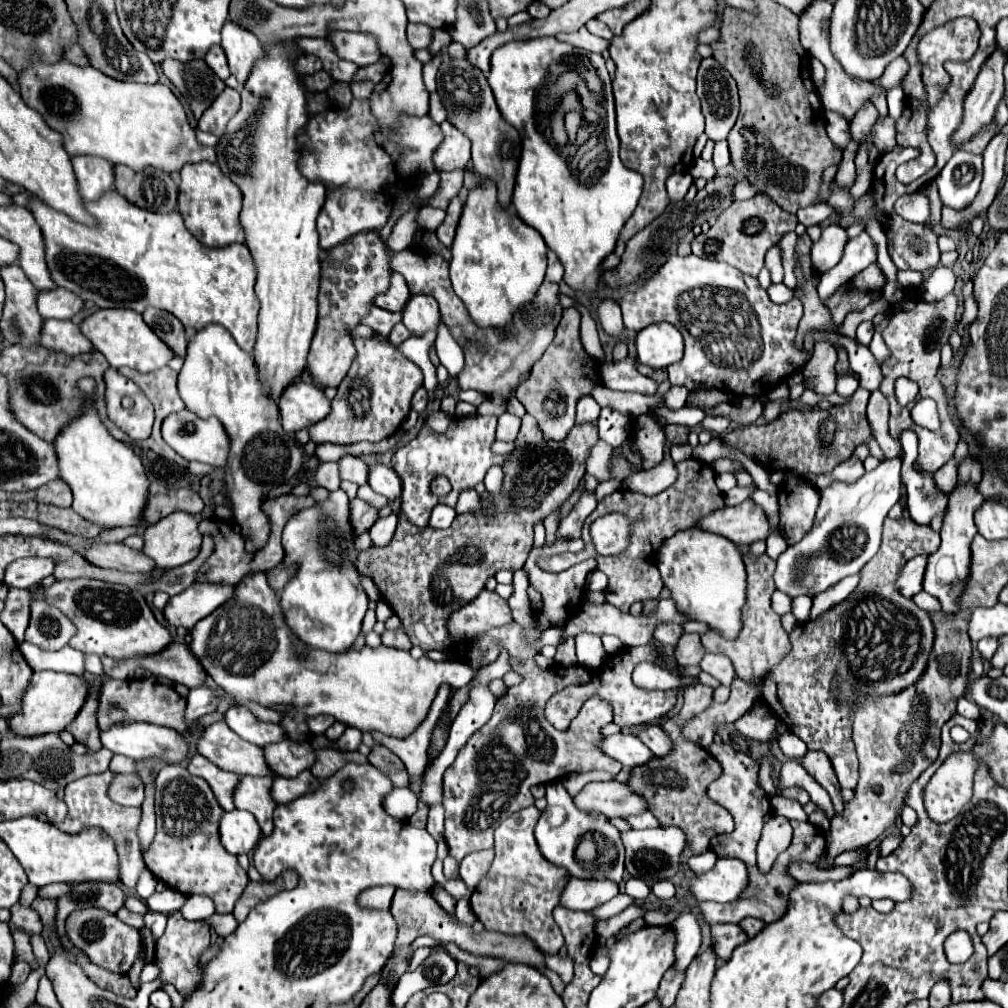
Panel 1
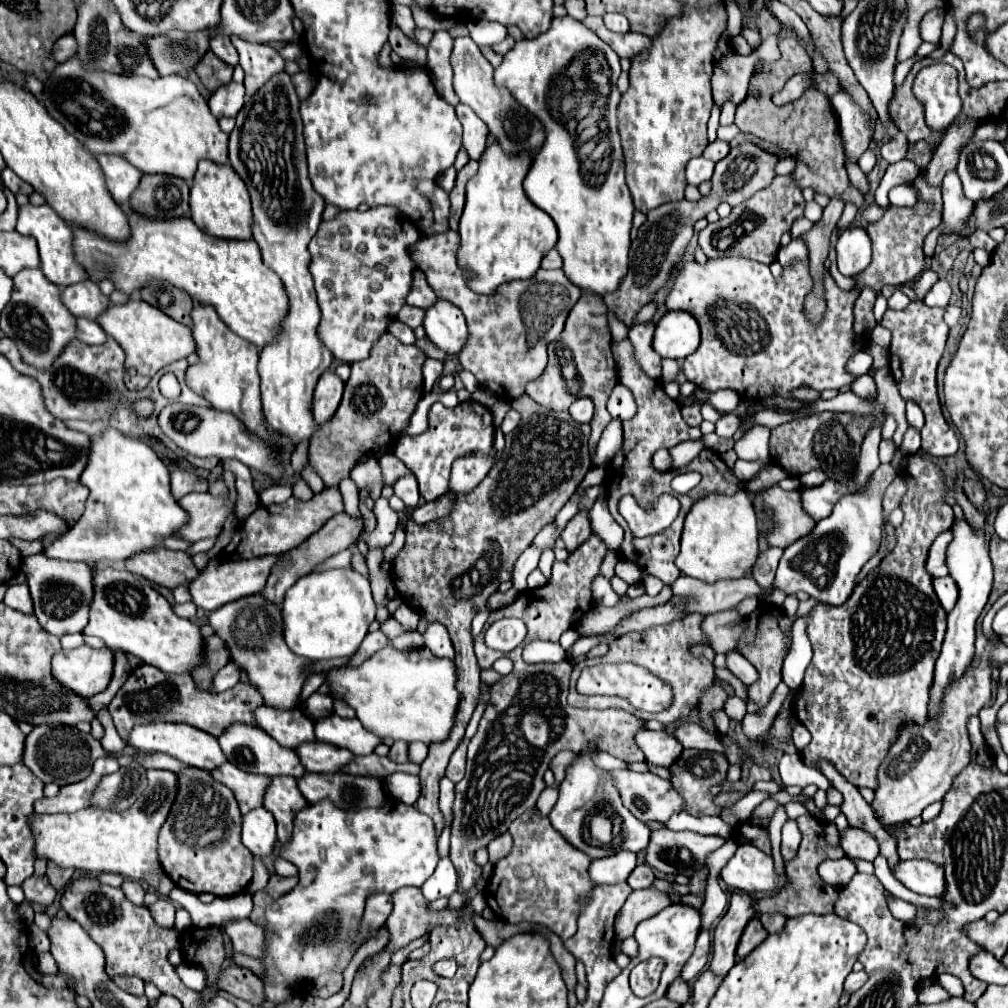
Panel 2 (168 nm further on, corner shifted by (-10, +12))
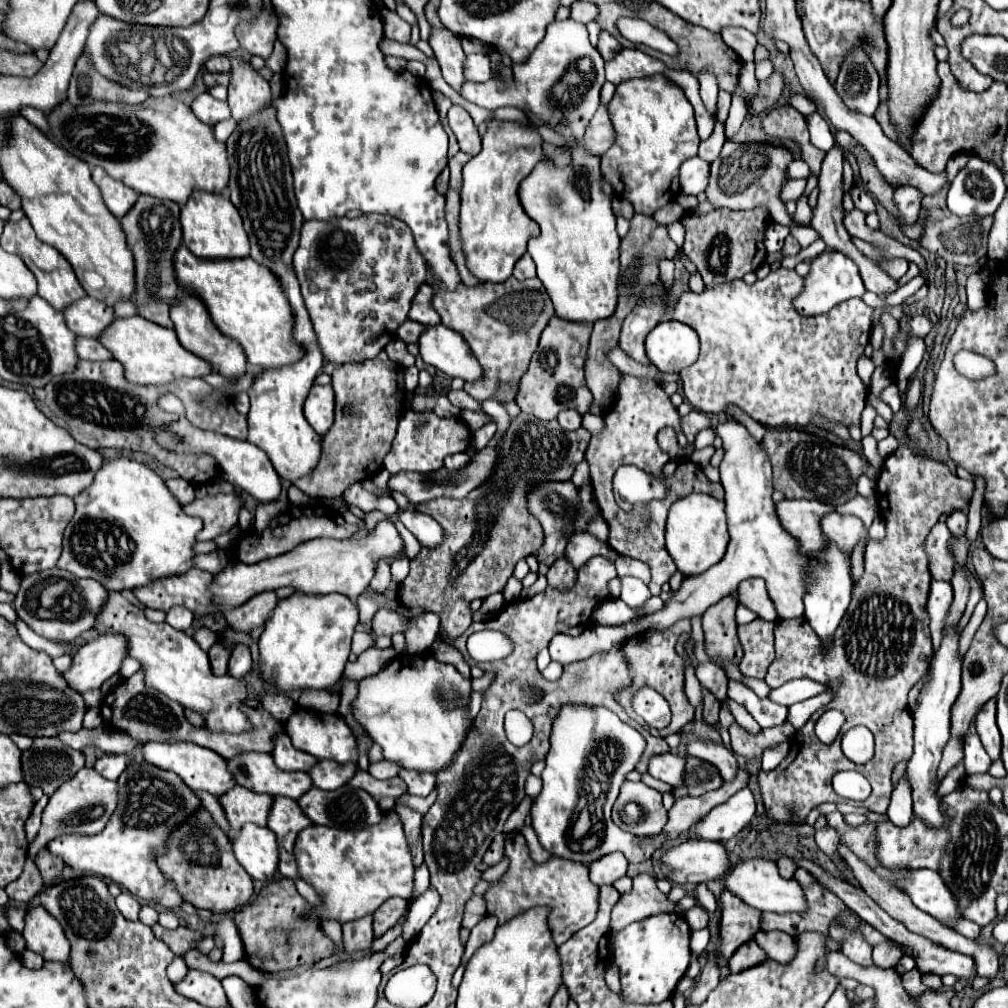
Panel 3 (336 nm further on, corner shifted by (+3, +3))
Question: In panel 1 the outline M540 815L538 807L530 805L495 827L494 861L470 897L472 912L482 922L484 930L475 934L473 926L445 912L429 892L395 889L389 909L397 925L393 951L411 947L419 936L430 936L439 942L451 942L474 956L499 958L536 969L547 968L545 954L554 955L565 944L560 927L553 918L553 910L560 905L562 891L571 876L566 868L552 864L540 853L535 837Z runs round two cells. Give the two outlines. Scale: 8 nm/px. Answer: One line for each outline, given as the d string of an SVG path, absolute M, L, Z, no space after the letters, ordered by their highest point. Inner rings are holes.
M530 805L515 812L495 827L494 861L470 897L470 906L485 930L531 939L545 954L556 954L565 944L564 936L553 918L561 894L570 880L566 868L552 864L540 853L535 837L541 811Z
M395 889L395 894L391 900L390 914L397 925L397 936L394 952L401 948L411 947L411 943L419 936L430 936L439 942L451 942L468 952L479 957L499 958L510 963L521 963L533 966L533 968L547 968L545 964L545 953L541 952L531 939L523 936L511 936L503 933L495 933L489 930L482 930L475 934L473 926L468 926L460 921L453 914L444 911L442 906L435 901L429 892L413 892L402 889Z

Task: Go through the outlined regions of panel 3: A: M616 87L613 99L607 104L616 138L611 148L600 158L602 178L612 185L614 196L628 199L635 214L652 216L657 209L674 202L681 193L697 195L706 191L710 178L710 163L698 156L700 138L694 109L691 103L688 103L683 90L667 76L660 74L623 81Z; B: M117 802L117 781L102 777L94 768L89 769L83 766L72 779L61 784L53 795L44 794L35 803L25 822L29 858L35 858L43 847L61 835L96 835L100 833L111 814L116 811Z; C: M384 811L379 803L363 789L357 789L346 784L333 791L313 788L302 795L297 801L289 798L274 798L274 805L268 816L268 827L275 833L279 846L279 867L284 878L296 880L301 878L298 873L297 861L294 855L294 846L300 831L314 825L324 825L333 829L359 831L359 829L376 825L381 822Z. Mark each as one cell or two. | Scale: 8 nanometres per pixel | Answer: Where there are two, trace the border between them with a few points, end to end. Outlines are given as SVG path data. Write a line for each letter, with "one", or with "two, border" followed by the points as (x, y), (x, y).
A: two, border (697, 156), (690, 156), (679, 166), (677, 178), (682, 192)
B: two, border (49, 796), (41, 812), (41, 821), (37, 834), (30, 844)
C: two, border (297, 801), (298, 807), (312, 823)

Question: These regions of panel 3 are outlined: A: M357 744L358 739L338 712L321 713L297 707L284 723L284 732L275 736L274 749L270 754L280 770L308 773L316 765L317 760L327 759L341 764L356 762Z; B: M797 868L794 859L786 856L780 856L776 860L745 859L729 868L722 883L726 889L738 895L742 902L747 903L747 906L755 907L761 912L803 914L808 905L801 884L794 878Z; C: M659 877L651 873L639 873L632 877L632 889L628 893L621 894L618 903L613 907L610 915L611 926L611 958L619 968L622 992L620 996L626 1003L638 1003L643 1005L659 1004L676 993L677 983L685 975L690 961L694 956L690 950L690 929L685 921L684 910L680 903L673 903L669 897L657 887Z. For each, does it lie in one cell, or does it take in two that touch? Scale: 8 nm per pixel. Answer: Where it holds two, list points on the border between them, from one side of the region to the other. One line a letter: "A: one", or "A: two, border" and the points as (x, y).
A: two, border (283, 732), (296, 748), (317, 759)
B: two, border (776, 860), (778, 872), (784, 878), (793, 878)
C: two, border (683, 915), (677, 912), (653, 914), (635, 920), (611, 933)

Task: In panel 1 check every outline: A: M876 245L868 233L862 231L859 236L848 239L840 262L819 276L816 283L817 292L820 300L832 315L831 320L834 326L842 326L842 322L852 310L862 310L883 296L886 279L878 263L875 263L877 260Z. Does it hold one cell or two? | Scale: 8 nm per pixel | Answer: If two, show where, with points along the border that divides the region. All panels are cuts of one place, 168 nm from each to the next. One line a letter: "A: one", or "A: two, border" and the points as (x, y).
A: two, border (874, 263), (870, 263), (849, 280), (842, 283), (824, 302)

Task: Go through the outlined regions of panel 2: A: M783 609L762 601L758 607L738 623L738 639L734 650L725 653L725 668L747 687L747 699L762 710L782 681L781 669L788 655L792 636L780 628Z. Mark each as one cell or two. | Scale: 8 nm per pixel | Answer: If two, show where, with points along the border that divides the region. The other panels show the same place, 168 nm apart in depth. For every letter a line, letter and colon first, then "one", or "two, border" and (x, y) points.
A: two, border (735, 648), (756, 671), (756, 680), (747, 687)

